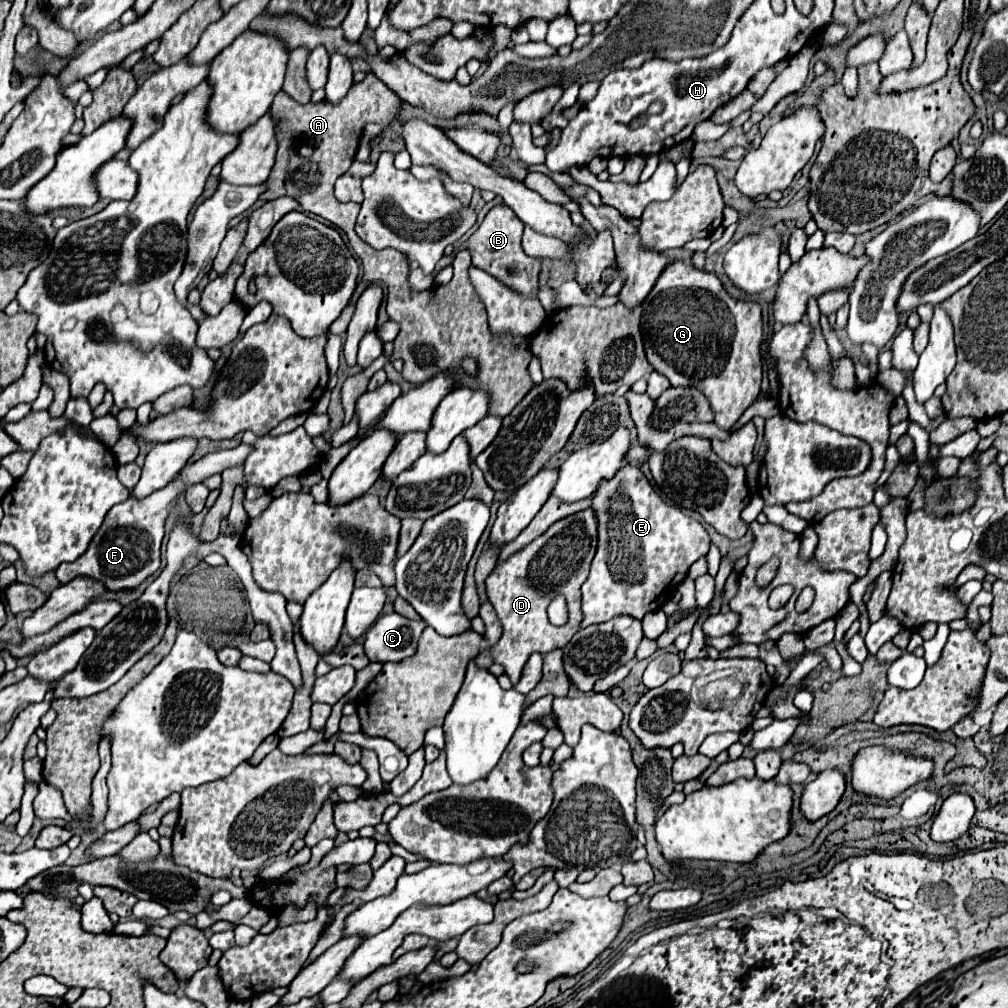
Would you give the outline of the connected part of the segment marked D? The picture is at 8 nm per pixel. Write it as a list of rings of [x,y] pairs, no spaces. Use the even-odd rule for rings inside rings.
[[[585,509],[585,511],[569,515],[561,521],[557,521],[555,525],[551,525],[541,537],[537,537],[527,547],[523,547],[521,551],[511,555],[505,563],[499,563],[491,571],[491,575],[487,577],[487,581],[485,581],[487,595],[489,595],[489,601],[493,603],[497,617],[503,625],[503,635],[495,645],[489,647],[489,653],[493,657],[493,663],[503,665],[503,669],[509,675],[513,685],[517,685],[517,681],[521,679],[521,671],[525,667],[525,661],[531,657],[531,653],[535,653],[535,651],[547,653],[547,651],[553,651],[557,647],[565,647],[571,641],[573,633],[579,629],[579,623],[581,623],[581,585],[587,579],[589,565],[591,565],[591,559],[595,555],[595,547],[597,547],[597,519],[595,519],[591,509]],[[557,595],[563,595],[567,599],[567,609],[569,609],[569,621],[561,627],[553,625],[547,617],[547,607],[549,607],[551,599],[555,599]]]

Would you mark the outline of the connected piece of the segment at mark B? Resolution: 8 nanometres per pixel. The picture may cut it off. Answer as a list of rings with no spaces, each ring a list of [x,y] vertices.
[[[503,203],[495,205],[489,209],[485,219],[481,221],[479,229],[463,243],[459,249],[469,247],[471,249],[471,259],[473,265],[487,271],[495,279],[499,279],[503,285],[511,287],[515,293],[521,293],[525,297],[537,297],[539,291],[539,271],[541,271],[541,259],[539,257],[529,257],[521,249],[521,237],[523,237],[523,223],[521,219]]]

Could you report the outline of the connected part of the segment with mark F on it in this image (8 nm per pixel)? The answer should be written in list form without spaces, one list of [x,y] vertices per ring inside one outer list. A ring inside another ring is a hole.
[[[241,443],[235,449],[207,453],[205,457],[185,465],[181,475],[177,475],[167,487],[153,491],[149,497],[145,497],[141,501],[129,497],[127,501],[115,505],[107,513],[107,517],[105,517],[103,525],[99,527],[99,531],[95,533],[93,541],[89,543],[89,549],[77,561],[61,563],[57,567],[57,571],[55,571],[57,579],[61,583],[69,583],[77,575],[89,575],[89,577],[95,577],[95,579],[101,579],[103,583],[107,583],[107,587],[111,591],[137,587],[143,579],[147,579],[149,575],[153,575],[159,569],[159,563],[161,563],[159,549],[161,549],[165,519],[171,513],[171,509],[177,505],[177,499],[185,493],[185,489],[193,483],[205,481],[211,475],[223,473],[225,469],[245,463],[245,457],[249,457],[249,449],[253,449],[253,445]],[[141,535],[143,535],[143,539],[141,539]]]

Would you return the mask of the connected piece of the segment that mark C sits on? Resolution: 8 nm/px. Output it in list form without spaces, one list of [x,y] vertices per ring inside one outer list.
[[[399,613],[383,615],[365,633],[365,653],[371,661],[403,661],[415,653],[425,623],[411,621]]]

